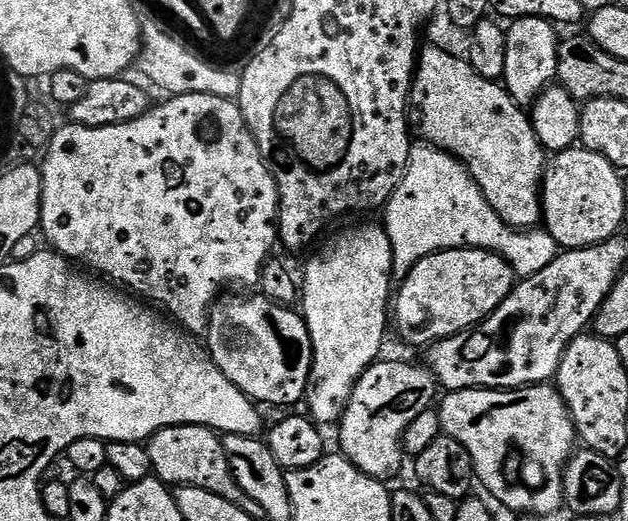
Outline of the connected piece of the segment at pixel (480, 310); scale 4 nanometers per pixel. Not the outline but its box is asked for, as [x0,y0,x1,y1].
[395,249,514,346]

